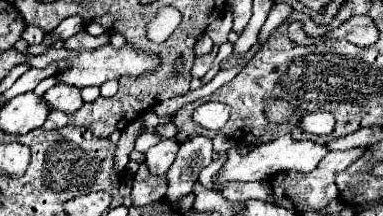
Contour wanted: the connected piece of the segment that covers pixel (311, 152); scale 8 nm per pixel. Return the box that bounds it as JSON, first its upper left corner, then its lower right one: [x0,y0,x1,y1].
[214,134,328,190]

